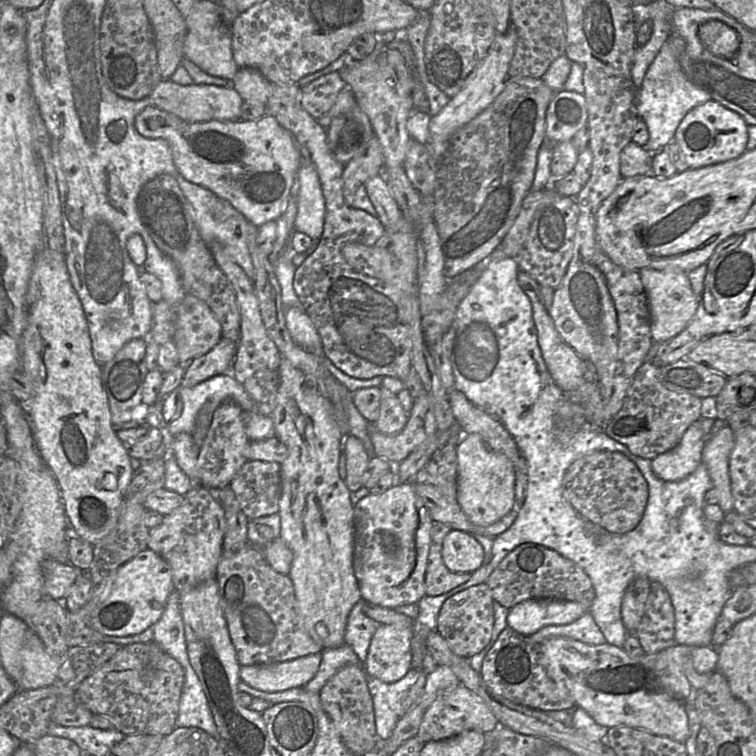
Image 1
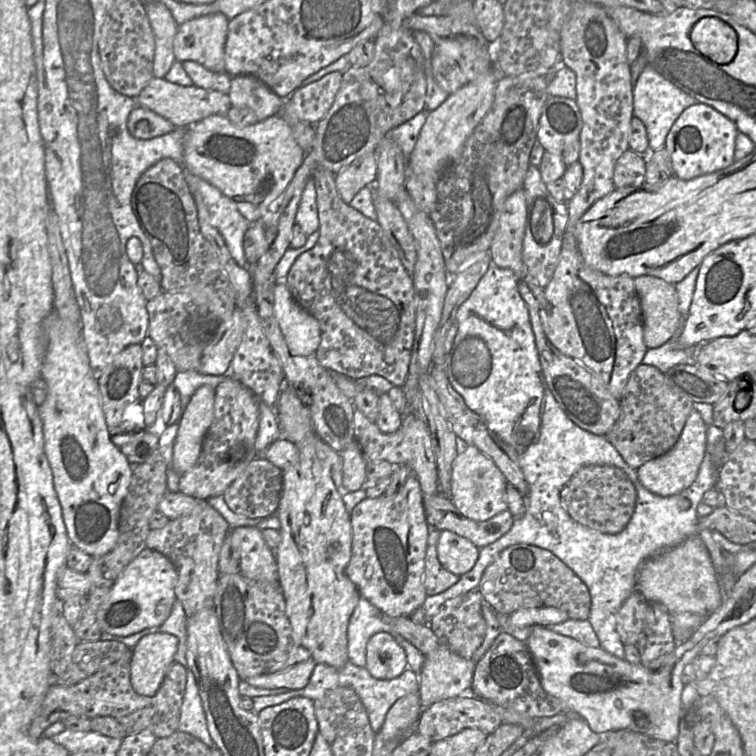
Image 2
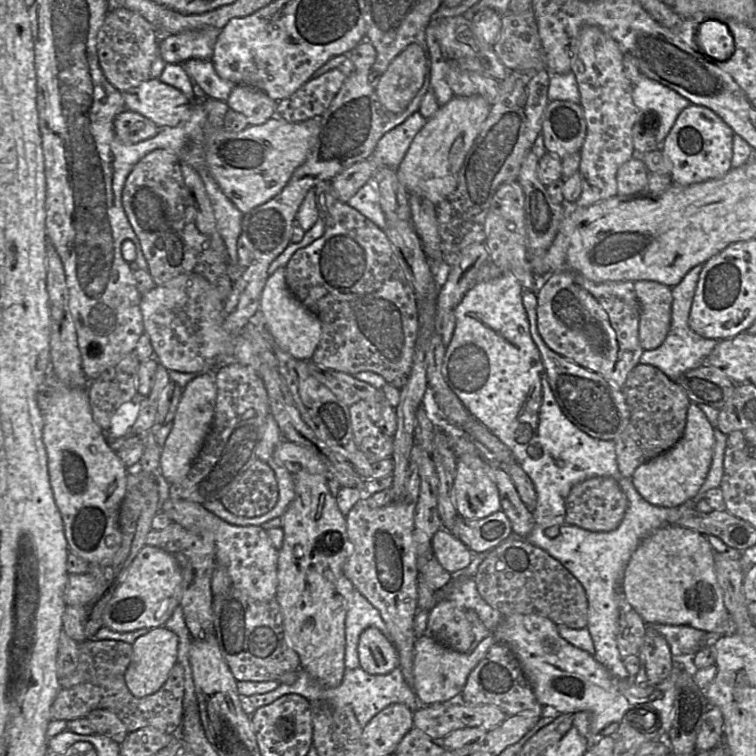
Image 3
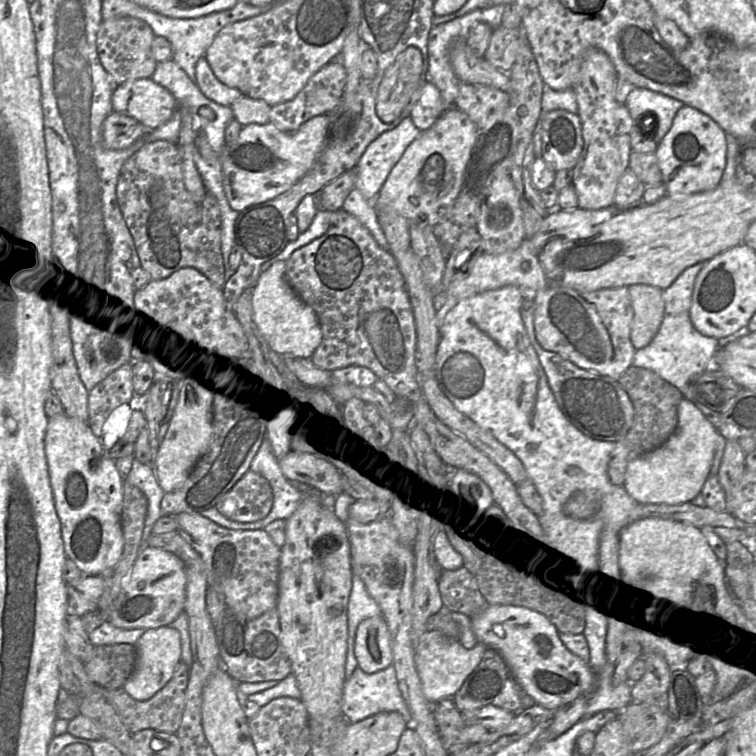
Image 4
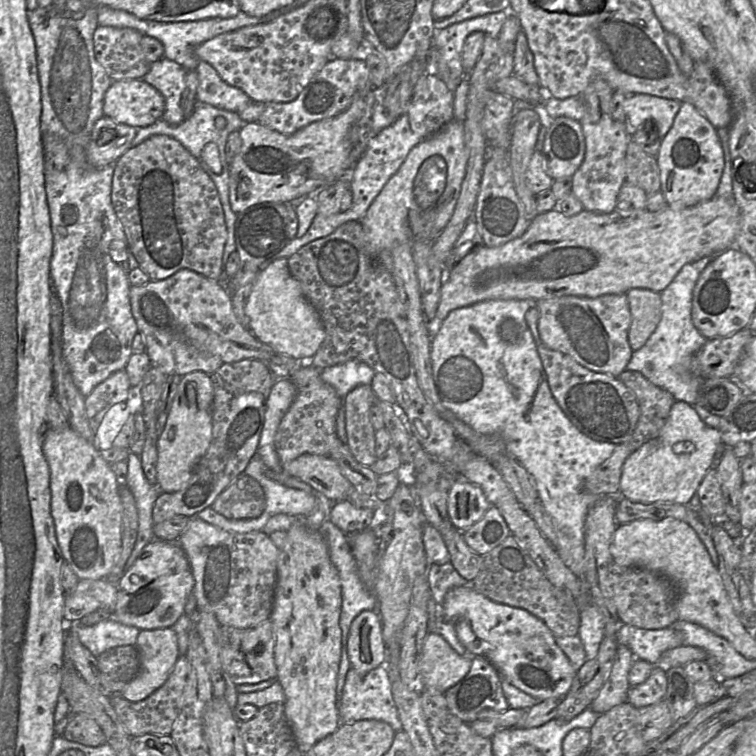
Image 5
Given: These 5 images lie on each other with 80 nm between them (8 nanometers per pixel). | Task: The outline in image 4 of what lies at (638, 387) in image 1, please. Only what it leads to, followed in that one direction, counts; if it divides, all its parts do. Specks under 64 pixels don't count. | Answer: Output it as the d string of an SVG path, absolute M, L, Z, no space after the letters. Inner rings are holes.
M629 367L618 380L627 392L635 409L632 428L624 439L616 443L610 455L608 476L616 486L623 486L628 464L639 456L662 446L674 433L678 423L678 405L683 394L651 370L640 367Z

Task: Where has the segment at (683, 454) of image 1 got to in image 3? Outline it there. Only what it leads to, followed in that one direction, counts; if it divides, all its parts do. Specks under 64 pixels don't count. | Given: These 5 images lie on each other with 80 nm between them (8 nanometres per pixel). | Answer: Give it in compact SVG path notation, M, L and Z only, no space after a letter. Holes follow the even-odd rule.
M690 403L681 438L671 449L636 468L631 477L634 487L652 505L677 507L684 504L698 493L704 483L712 462L714 444L713 427L697 404Z

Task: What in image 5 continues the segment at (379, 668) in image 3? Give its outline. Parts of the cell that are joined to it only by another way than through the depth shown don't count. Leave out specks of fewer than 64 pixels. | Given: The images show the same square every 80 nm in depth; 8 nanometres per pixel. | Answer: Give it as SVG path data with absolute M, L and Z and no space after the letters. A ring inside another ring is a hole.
M376 610L362 611L352 621L347 648L351 666L358 672L368 672L387 662L382 624Z

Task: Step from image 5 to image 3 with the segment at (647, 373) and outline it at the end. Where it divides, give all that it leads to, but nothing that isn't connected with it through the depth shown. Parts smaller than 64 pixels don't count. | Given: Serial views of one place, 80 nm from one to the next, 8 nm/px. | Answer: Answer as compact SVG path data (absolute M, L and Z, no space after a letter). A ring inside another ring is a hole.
M703 264L694 266L677 285L671 287L672 310L668 334L659 347L653 350L644 350L639 360L640 364L658 368L672 381L676 381L684 372L704 365L708 355L718 343L715 339L701 337L691 330L688 324L692 300L702 267Z

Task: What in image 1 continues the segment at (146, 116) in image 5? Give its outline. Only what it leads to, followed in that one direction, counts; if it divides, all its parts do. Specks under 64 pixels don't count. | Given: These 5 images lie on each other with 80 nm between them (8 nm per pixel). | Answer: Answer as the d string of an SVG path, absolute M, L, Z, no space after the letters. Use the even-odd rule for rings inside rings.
M162 79L148 96L152 105L189 122L206 122L217 120L239 120L244 100L232 87L215 85L180 85L171 80Z

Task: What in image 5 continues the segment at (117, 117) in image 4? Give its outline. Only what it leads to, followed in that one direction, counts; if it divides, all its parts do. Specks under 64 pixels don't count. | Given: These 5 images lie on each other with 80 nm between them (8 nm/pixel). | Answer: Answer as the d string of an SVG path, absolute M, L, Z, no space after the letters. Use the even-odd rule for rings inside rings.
M109 117L99 118L92 129L86 147L86 157L94 167L104 167L116 161L131 148L138 128L117 123Z

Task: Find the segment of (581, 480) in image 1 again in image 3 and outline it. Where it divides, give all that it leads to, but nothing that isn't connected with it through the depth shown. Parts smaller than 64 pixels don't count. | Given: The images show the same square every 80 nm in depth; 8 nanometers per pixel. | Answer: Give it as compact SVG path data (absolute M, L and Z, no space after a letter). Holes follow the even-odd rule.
M594 477L575 485L565 501L566 520L593 532L609 532L618 528L626 509L628 501L617 482L610 477Z

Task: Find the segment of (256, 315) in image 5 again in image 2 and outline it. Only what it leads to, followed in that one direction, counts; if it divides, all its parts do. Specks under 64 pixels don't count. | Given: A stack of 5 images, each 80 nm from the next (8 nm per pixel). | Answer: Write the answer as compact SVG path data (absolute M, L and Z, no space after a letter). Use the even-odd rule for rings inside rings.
M276 279L273 294L274 316L289 352L295 356L315 354L321 340L318 321L294 300L286 279Z

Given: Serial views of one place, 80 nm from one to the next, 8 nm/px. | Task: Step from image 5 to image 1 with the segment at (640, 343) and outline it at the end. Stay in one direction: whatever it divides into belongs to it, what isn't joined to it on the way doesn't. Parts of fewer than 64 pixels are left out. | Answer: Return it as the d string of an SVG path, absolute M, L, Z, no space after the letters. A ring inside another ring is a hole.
M642 268L639 273L648 299L653 343L669 343L692 320L699 297L694 293L686 272Z

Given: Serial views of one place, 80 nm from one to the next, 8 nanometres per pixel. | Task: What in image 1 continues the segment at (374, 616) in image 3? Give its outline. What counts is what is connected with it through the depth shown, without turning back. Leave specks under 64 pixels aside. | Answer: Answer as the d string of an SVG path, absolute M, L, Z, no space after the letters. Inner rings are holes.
M362 598L351 609L345 629L347 643L359 660L364 663L371 638L381 623L368 617L364 612L366 602Z

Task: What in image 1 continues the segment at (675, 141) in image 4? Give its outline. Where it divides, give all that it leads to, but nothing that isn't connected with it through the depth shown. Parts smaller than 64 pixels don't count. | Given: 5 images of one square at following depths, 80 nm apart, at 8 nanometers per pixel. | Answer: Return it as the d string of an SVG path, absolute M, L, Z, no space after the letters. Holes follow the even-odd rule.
M715 101L689 111L679 124L672 142L678 145L689 169L719 164L743 155L747 149L748 124L738 113Z

